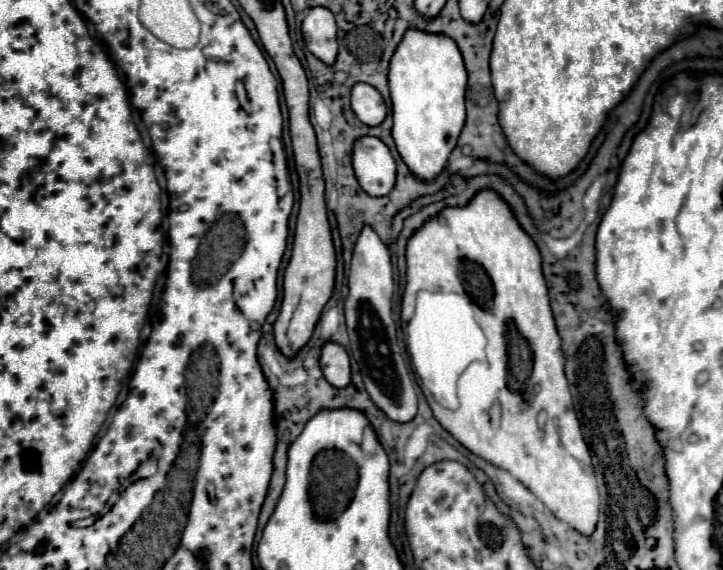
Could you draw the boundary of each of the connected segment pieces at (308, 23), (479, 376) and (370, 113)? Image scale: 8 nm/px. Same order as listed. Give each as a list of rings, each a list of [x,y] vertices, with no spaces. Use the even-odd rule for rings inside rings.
[[[309,9],[303,19],[305,47],[325,65],[333,65],[337,57],[337,25],[329,9]]]
[[[481,191],[473,197],[473,201],[467,205],[467,207],[459,207],[459,209],[453,209],[453,207],[447,207],[443,209],[433,221],[425,223],[407,243],[407,285],[405,285],[405,291],[403,291],[403,309],[401,309],[401,319],[403,323],[407,323],[413,313],[415,313],[415,295],[417,291],[421,289],[427,289],[427,291],[455,291],[455,293],[461,293],[461,295],[467,295],[471,299],[471,305],[473,305],[473,315],[475,315],[475,321],[477,325],[481,327],[485,339],[487,339],[487,345],[485,352],[487,355],[486,362],[475,361],[469,365],[469,367],[459,375],[457,379],[457,385],[455,385],[455,399],[459,403],[457,409],[445,409],[441,407],[439,403],[435,403],[435,399],[431,397],[429,391],[425,391],[425,397],[427,397],[427,403],[431,405],[433,409],[433,415],[435,419],[441,423],[443,429],[447,429],[463,447],[467,447],[471,453],[479,455],[481,459],[489,461],[491,465],[495,467],[501,467],[505,471],[509,471],[517,481],[521,481],[557,519],[561,519],[563,523],[567,523],[571,529],[575,529],[577,533],[581,533],[583,537],[589,537],[593,535],[595,527],[597,527],[597,517],[599,517],[599,493],[597,493],[597,481],[595,481],[595,473],[593,473],[593,465],[591,465],[591,457],[589,457],[589,449],[581,437],[581,427],[579,427],[579,421],[577,421],[577,415],[573,413],[573,401],[571,401],[571,393],[569,393],[569,385],[565,381],[565,373],[563,373],[563,365],[565,365],[565,359],[563,359],[563,353],[561,353],[561,337],[557,333],[557,327],[555,327],[555,321],[553,321],[553,313],[551,313],[551,307],[549,307],[549,297],[547,297],[547,285],[545,285],[545,279],[543,279],[543,273],[541,273],[541,255],[539,255],[539,249],[535,245],[535,241],[519,227],[519,223],[515,221],[509,205],[495,193],[495,191]],[[489,407],[501,407],[501,419],[499,423],[493,423],[491,417],[489,417]]]
[[[365,83],[353,87],[351,107],[353,107],[355,115],[359,117],[359,121],[363,121],[369,127],[381,125],[387,115],[387,107],[383,103],[383,97],[377,93],[377,89],[373,89],[371,85],[365,85]]]

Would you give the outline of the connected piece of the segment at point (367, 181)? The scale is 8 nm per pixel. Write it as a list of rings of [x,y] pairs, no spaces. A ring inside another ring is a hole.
[[[361,137],[353,147],[353,169],[359,185],[371,197],[385,197],[395,185],[395,159],[377,137]]]

